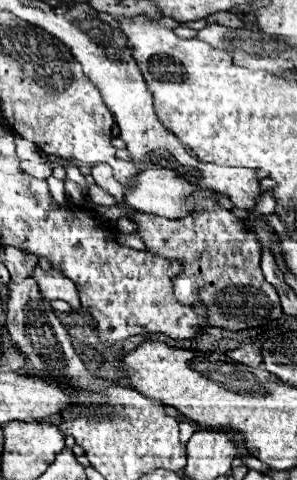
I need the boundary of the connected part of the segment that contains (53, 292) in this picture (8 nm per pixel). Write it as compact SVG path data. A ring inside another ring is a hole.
M40 266L34 270L34 278L38 282L38 288L40 288L40 294L46 298L46 300L54 300L54 298L60 298L60 300L66 300L72 310L80 310L80 298L78 298L78 292L76 292L76 286L74 282L64 276L62 272L58 270L50 270L50 272L44 272Z

